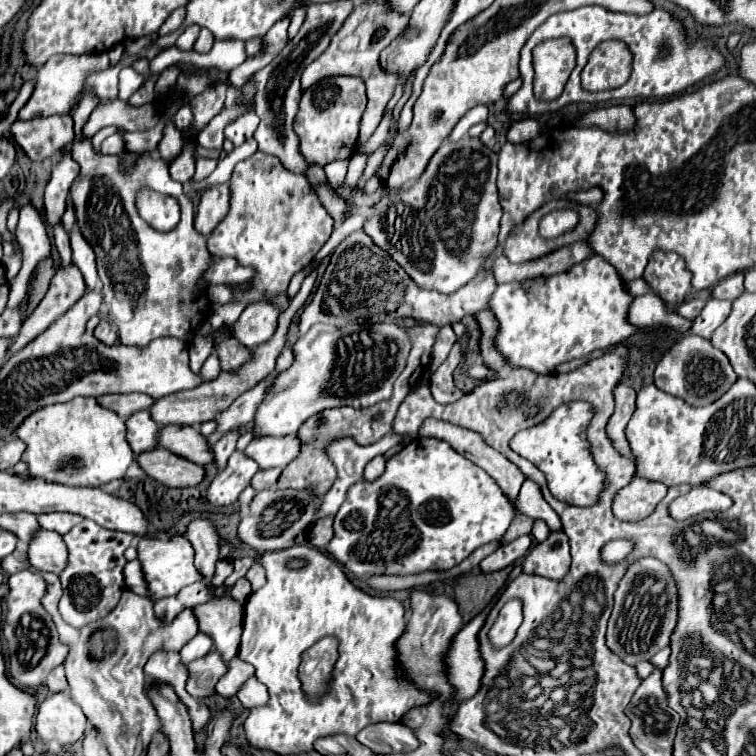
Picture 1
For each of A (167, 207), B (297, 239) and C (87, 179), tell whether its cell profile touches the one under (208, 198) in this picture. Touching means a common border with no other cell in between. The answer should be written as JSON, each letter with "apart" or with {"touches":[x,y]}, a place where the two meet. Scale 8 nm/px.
{"A":"apart","B":{"touches":[227,210]},"C":{"touches":[195,227]}}

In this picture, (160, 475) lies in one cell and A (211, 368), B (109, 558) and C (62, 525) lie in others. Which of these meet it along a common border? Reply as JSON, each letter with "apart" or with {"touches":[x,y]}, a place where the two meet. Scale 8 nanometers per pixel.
{"A":"apart","B":"apart","C":"apart"}

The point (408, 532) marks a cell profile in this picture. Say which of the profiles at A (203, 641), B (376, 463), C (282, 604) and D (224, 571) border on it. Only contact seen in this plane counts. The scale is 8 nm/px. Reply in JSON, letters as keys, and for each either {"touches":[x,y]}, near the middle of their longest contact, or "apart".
{"A":"apart","B":{"touches":[377,476]},"C":{"touches":[335,559]},"D":"apart"}

